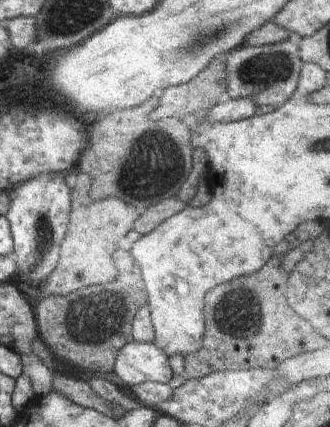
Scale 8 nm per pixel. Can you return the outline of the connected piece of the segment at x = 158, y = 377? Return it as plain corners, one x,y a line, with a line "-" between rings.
138,341
126,343
119,349
116,355
114,361
115,375
121,379
122,388
126,391
143,382
168,384
174,375
169,358
168,355
165,355
165,353
153,343
141,343

